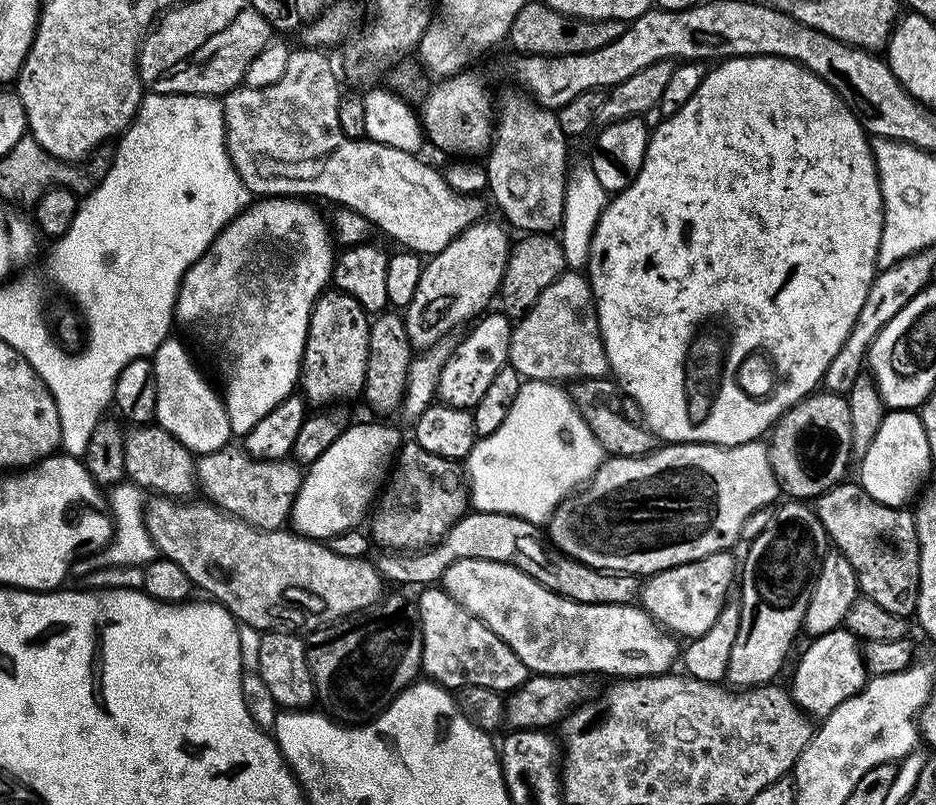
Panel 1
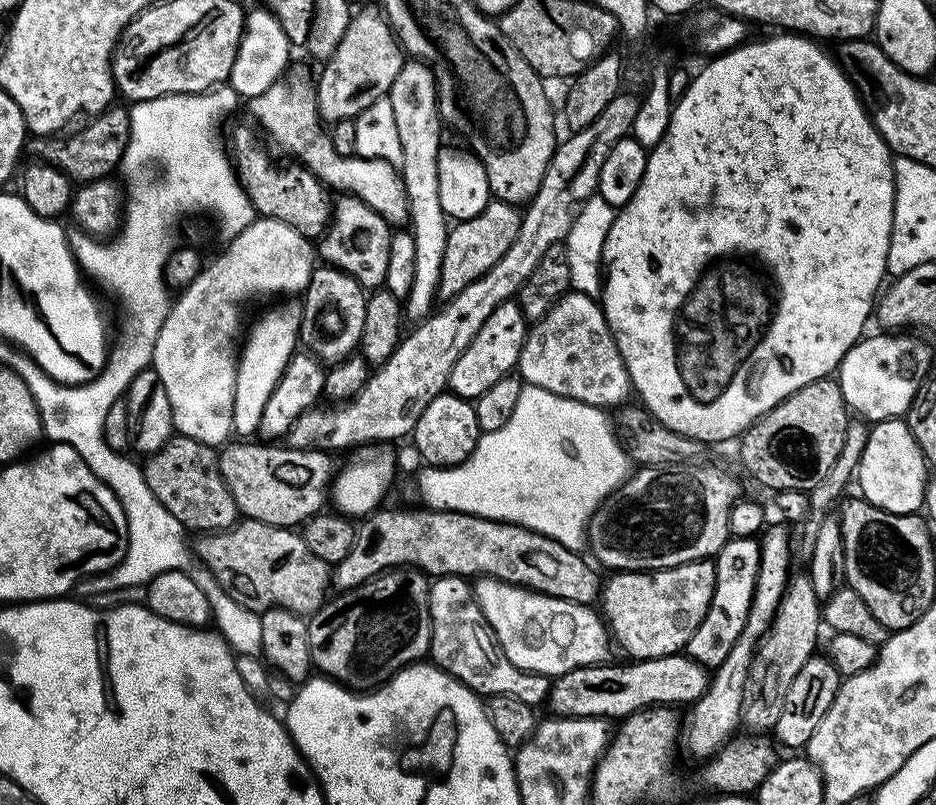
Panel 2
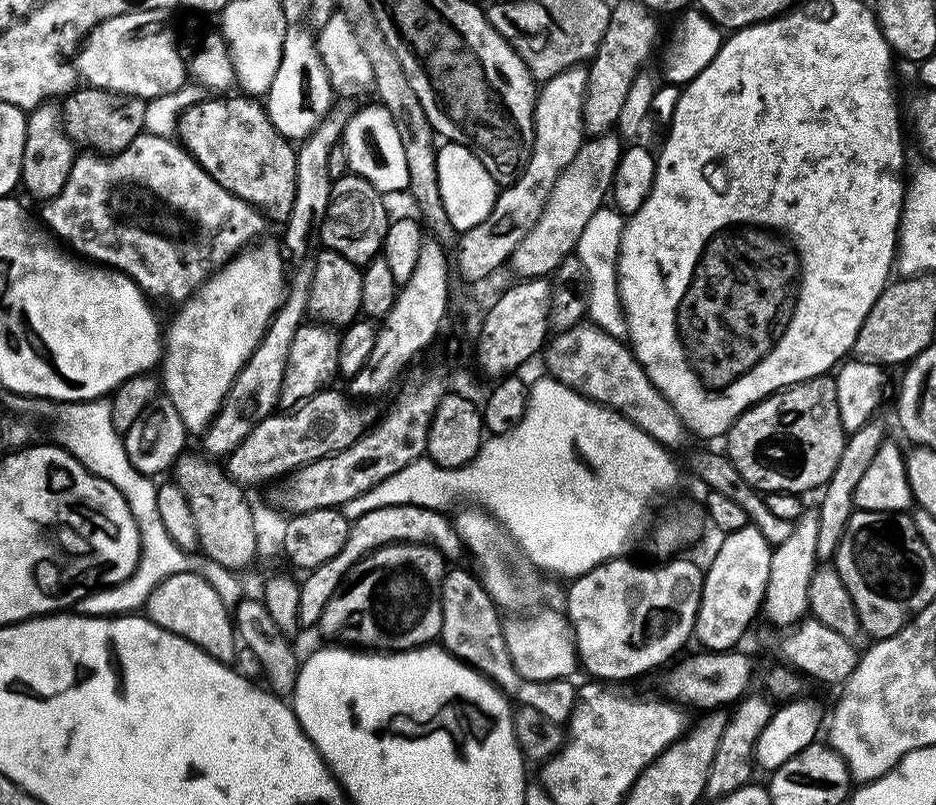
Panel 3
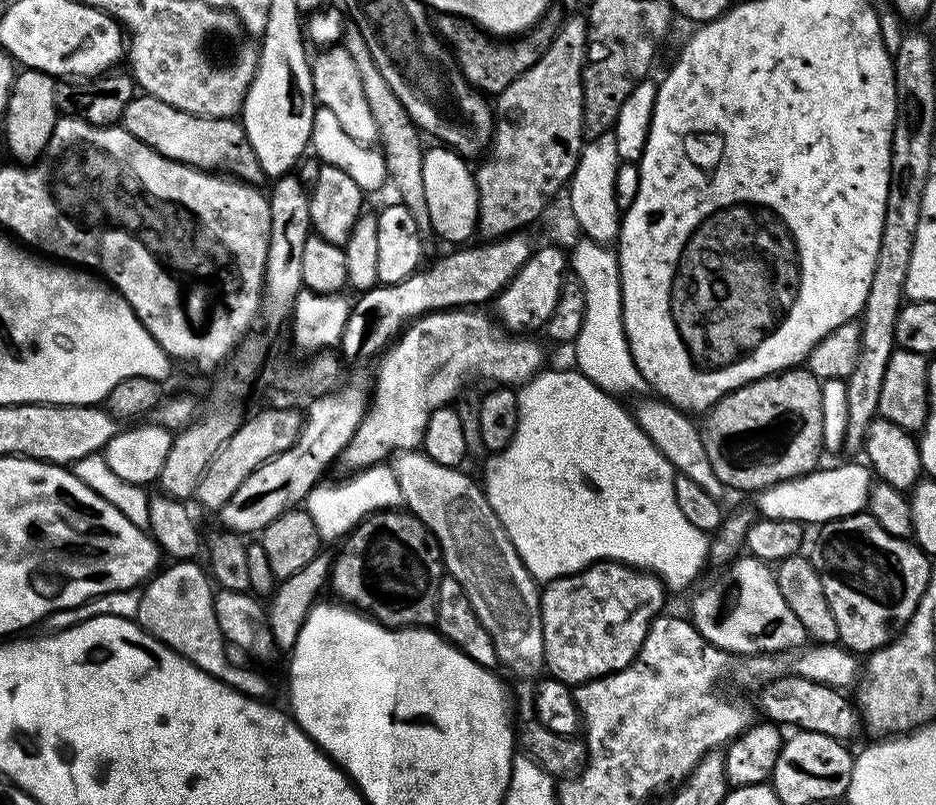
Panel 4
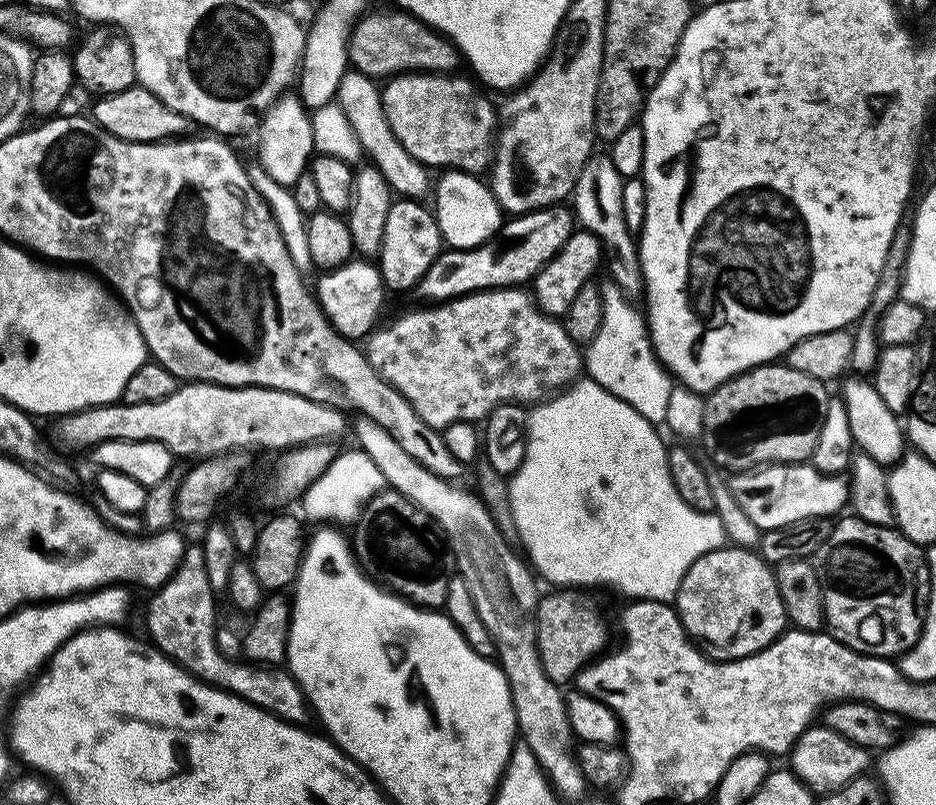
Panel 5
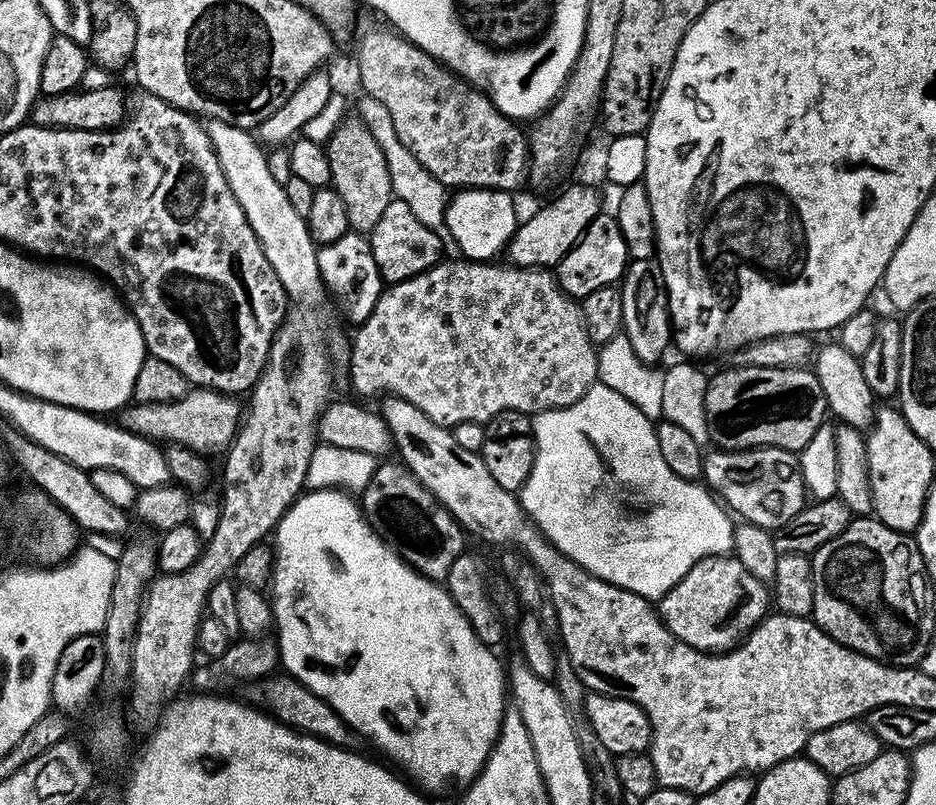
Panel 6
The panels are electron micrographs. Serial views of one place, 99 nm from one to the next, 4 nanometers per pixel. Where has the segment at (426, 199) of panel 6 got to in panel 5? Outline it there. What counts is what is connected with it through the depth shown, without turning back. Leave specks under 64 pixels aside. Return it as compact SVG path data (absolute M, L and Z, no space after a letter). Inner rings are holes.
M349 70L344 73L343 80L339 84L336 102L345 112L363 155L368 156L367 159L376 165L376 169L383 174L388 185L392 187L393 193L400 198L424 198L427 192L429 195L429 169L414 158L410 158L402 142L394 138L394 130L390 130L390 122L386 122L386 114L382 110L382 98L377 83L371 77Z

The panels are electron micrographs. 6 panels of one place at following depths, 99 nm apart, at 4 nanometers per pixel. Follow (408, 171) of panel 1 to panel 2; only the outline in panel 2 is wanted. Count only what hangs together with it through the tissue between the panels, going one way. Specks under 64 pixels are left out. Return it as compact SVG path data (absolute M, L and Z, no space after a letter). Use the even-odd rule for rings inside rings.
M289 67L286 79L279 79L268 90L249 99L246 106L249 114L260 123L259 131L264 131L286 155L292 156L288 158L295 158L313 172L321 184L332 190L337 188L337 193L356 196L366 202L366 206L378 210L378 214L382 214L390 225L400 226L403 220L405 223L409 219L408 192L401 173L395 167L384 160L365 160L357 155L343 157L334 150L329 133L320 119L313 73L311 76L304 68Z

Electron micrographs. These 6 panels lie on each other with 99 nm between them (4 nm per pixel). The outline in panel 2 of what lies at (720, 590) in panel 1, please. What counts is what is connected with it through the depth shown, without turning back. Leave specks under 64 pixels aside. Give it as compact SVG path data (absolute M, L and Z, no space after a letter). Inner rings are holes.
M711 559L691 560L689 564L673 568L657 568L654 572L616 572L603 581L598 601L602 619L611 639L620 643L625 657L633 661L662 658L683 653L699 623L706 617L715 586L715 566Z

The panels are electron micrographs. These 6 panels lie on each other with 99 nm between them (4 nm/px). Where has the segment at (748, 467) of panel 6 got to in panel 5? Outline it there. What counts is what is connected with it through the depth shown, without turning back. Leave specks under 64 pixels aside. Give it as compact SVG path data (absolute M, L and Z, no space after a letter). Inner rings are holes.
M806 462L763 465L758 469L733 473L727 479L727 485L742 514L746 514L746 518L750 518L750 522L754 522L754 526L764 534L776 532L779 528L791 529L803 520L815 522L835 517L836 508L848 504L845 479L838 474L823 474Z

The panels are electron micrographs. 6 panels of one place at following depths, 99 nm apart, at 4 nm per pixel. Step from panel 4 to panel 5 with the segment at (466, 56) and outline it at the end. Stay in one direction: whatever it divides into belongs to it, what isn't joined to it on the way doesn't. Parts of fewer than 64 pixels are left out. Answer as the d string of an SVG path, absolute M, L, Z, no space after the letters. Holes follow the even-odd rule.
M370 12L357 20L348 44L349 63L355 71L380 80L382 76L390 78L407 71L452 74L459 69L457 67L462 64L462 57L453 41L415 17L396 15L400 16Z

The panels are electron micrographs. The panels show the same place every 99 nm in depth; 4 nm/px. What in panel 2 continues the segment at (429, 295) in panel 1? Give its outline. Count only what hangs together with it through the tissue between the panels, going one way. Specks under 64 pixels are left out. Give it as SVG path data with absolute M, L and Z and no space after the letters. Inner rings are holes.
M493 199L476 217L453 223L448 229L446 246L442 254L442 266L438 292L441 297L456 296L470 282L482 278L499 262L502 254L510 250L514 238L518 238L521 209L515 204L504 204Z

